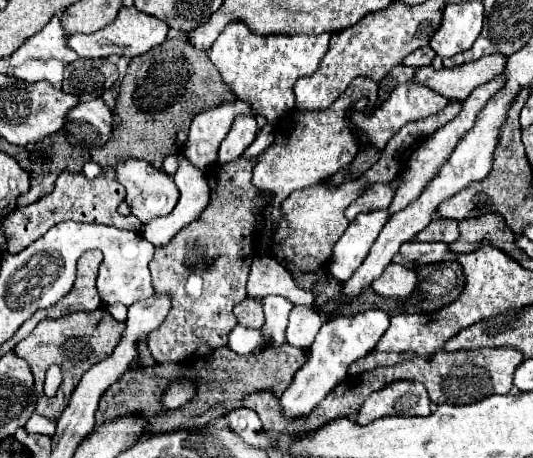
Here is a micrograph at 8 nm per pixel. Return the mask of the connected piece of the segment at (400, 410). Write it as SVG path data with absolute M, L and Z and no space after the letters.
M394 381L380 391L374 391L362 403L356 423L366 425L378 417L388 415L420 415L430 413L430 399L426 387L418 381Z

